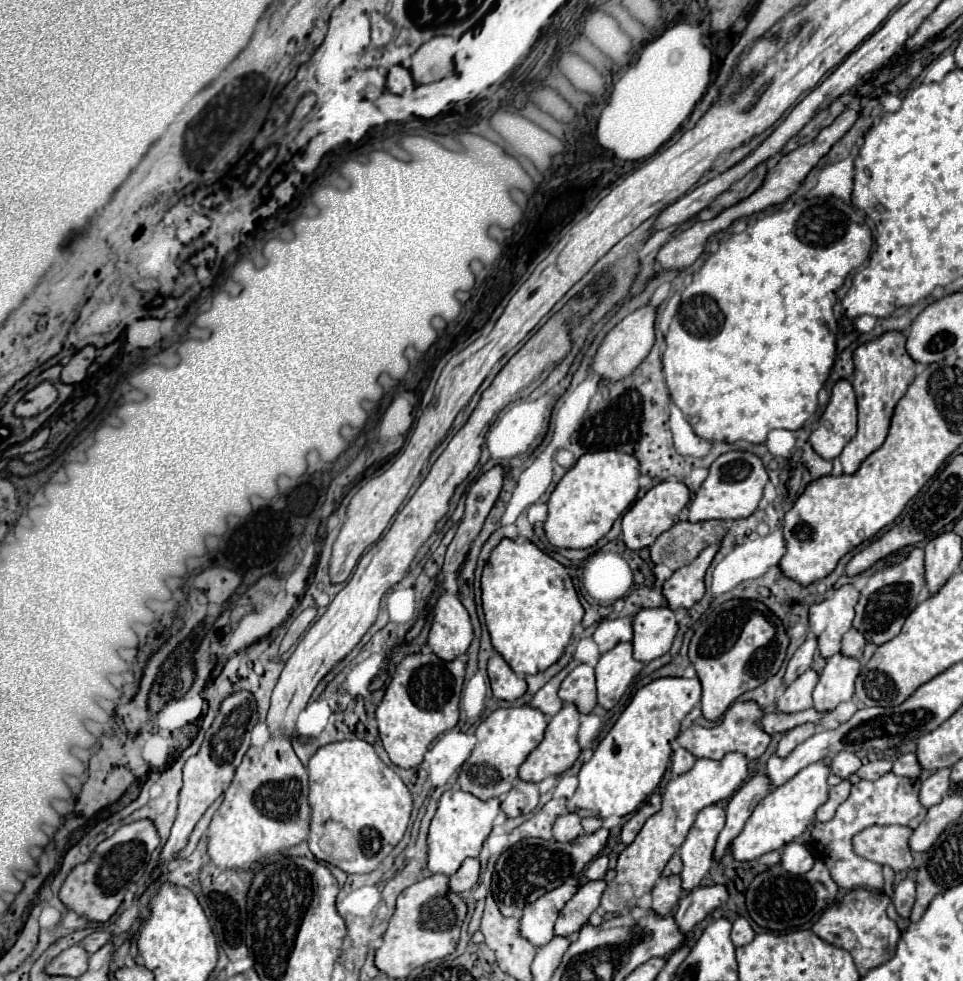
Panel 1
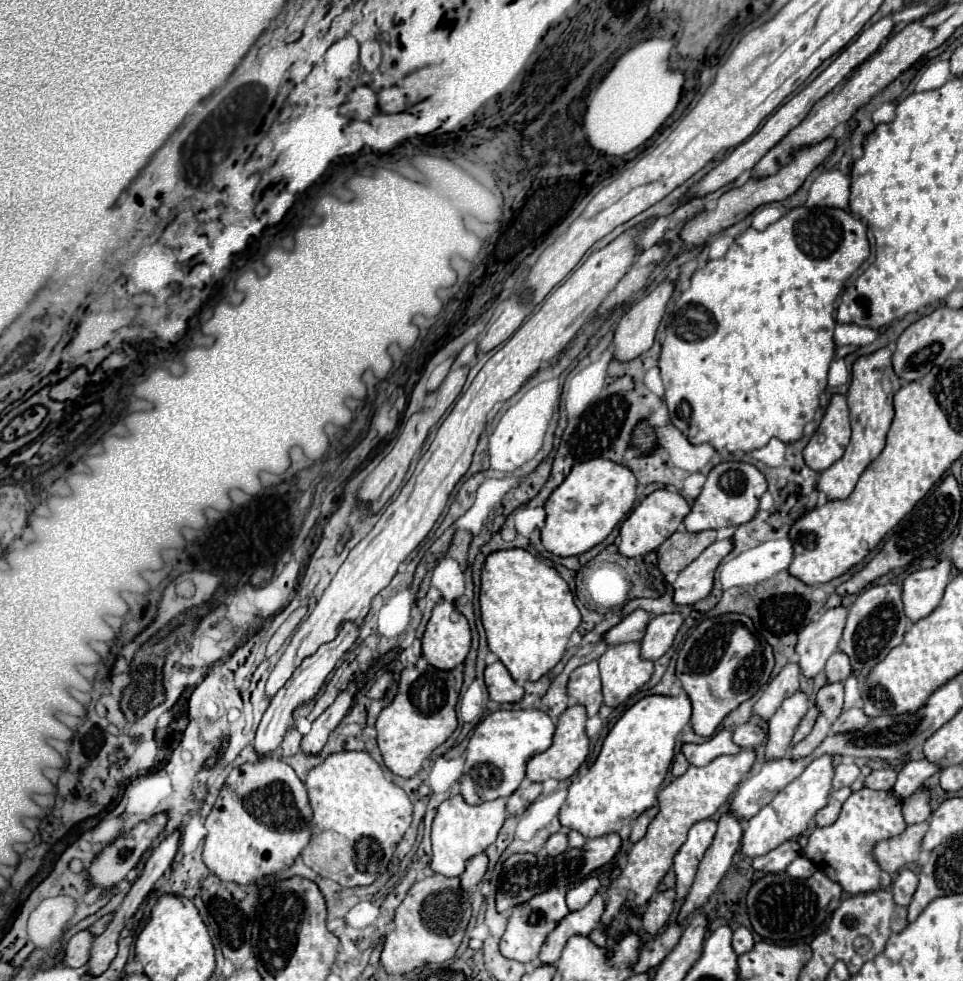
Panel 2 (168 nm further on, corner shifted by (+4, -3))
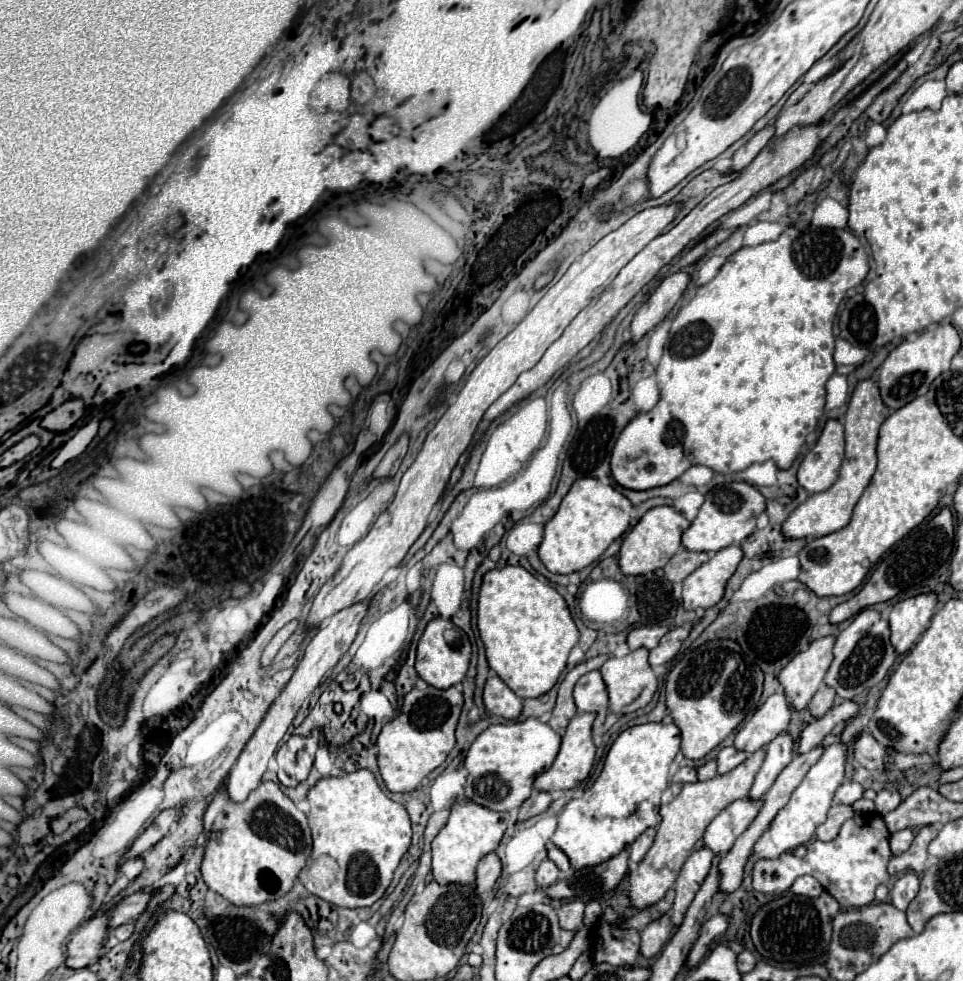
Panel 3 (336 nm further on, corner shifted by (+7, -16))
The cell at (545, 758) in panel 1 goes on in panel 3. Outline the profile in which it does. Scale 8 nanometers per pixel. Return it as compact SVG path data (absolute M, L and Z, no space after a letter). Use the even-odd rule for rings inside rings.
M585 712L585 714L577 714L569 722L569 726L565 730L565 736L563 736L561 750L559 750L553 766L535 778L535 788L537 790L545 790L545 792L569 790L569 788L575 788L579 782L583 782L589 776L591 766L595 762L595 750L597 750L595 744L593 744L593 734L591 734L593 720L595 720L595 714L593 712Z

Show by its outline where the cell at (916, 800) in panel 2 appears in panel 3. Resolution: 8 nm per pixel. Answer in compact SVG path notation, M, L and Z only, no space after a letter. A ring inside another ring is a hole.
M899 830L899 832L895 832L891 836L891 852L893 852L893 856L903 854L911 846L911 840L913 840L913 832L911 830Z

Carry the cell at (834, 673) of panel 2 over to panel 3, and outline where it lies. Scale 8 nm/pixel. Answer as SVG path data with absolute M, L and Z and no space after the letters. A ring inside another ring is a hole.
M823 688L813 696L813 700L809 702L807 708L813 718L821 718L833 706L833 700L835 700L835 692L831 692L831 688Z

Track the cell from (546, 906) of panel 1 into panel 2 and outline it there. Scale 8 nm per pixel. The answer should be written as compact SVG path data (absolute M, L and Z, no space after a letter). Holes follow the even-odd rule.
M554 887L550 891L544 891L544 893L536 895L534 899L514 907L512 915L510 915L510 921L508 921L508 927L506 927L506 933L502 935L502 941L500 941L502 955L506 955L508 959L522 961L522 963L530 963L530 961L538 959L540 947L542 947L546 935L558 925L558 921L568 911L570 909L566 905L566 889L558 889L558 887Z

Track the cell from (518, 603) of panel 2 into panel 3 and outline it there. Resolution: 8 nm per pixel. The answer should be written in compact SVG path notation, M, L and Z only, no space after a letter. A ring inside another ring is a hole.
M521 566L495 568L483 576L477 626L489 668L497 672L519 698L539 698L547 694L565 670L567 656L579 640L579 630L563 596Z

